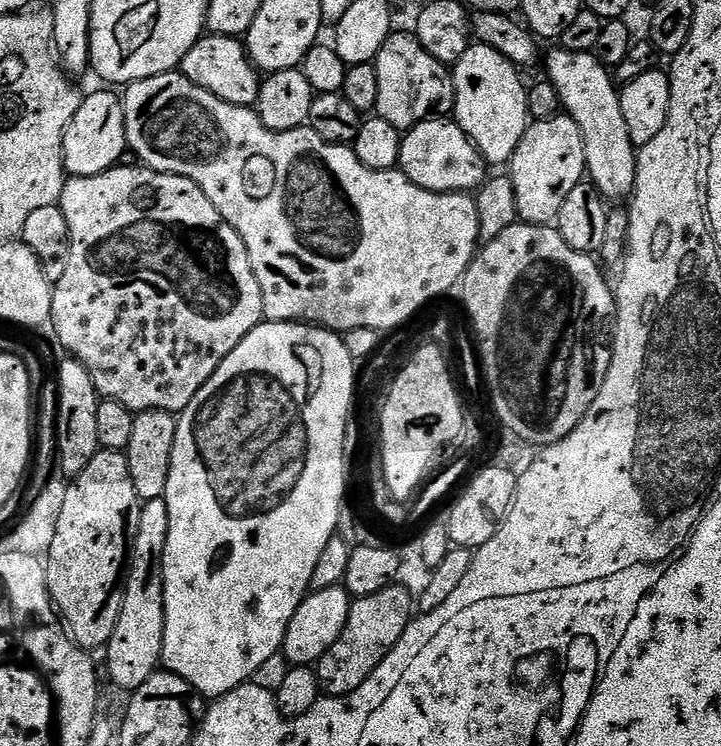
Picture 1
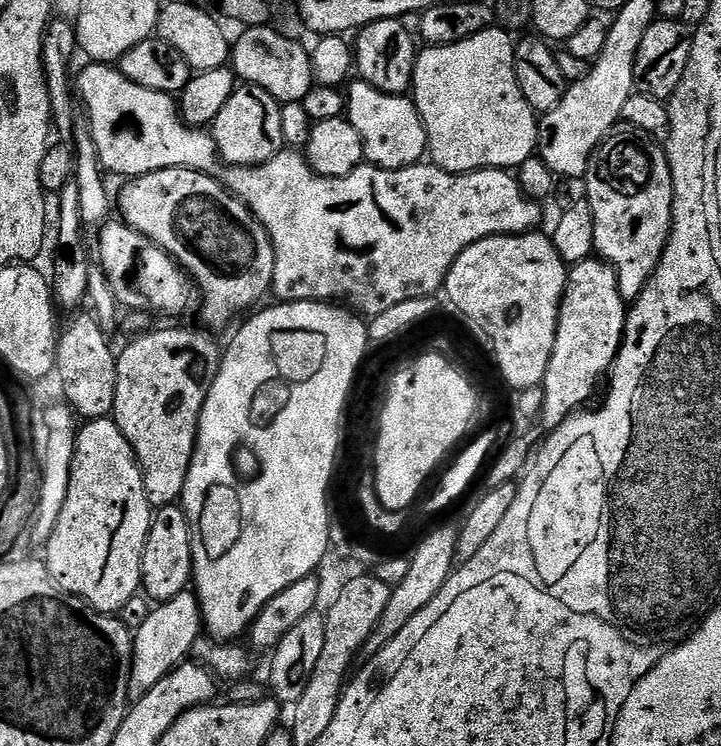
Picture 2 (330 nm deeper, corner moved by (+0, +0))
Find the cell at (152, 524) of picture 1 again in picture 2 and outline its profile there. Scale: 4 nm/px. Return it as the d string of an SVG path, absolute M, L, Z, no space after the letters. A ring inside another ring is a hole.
M168 504L155 509L142 554L140 582L143 595L148 595L152 602L174 598L192 584L192 535L183 507Z

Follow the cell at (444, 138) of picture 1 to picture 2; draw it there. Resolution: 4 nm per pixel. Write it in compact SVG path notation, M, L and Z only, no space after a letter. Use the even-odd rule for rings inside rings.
M353 79L346 88L346 118L354 130L358 130L364 159L371 167L393 172L419 164L425 159L428 139L411 95L391 96L370 86L365 80Z

